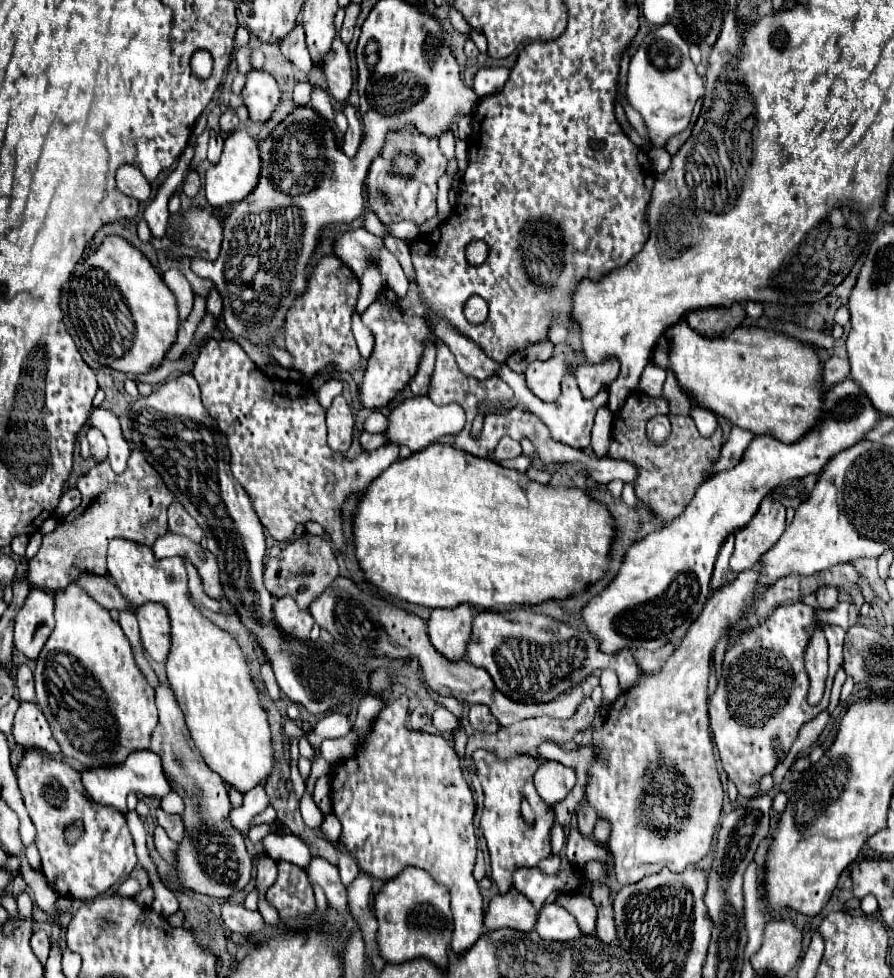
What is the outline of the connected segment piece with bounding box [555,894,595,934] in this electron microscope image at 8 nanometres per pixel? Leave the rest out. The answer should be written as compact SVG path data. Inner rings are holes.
M559 894L555 902L571 912L583 934L591 934L595 930L595 906L591 898L577 898L577 894Z

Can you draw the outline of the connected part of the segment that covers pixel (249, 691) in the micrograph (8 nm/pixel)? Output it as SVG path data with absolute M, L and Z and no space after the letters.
M115 538L109 544L107 566L115 586L133 608L147 602L159 602L167 608L171 620L171 650L165 664L167 680L207 766L239 792L265 782L273 766L267 714L237 642L193 604L183 560L159 560L149 546Z

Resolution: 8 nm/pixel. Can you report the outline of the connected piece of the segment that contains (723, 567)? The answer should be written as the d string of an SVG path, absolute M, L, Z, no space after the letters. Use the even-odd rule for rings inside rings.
M729 534L727 540L723 542L723 546L721 546L721 552L719 552L719 558L717 558L717 564L715 564L715 570L713 570L711 592L719 590L723 584L729 584L735 578L735 574L729 572L729 558L731 558L731 552L733 552L733 542L735 542L735 536Z

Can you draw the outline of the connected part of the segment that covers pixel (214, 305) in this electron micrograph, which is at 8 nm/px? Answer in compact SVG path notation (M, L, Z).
M211 288L207 294L207 312L211 312L213 316L221 316L221 298L215 288Z

